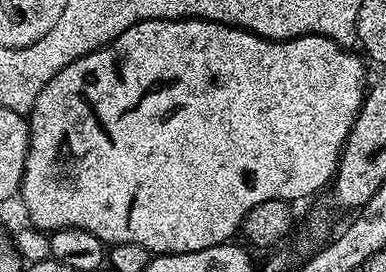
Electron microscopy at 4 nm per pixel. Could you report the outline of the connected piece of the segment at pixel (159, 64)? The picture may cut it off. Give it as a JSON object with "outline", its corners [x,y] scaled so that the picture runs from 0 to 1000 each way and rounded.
{"outline":[[[513,63],[474,77],[347,85],[347,99],[316,114],[316,129],[306,129],[306,143],[282,165],[161,246],[161,261],[150,261],[150,276],[140,276],[140,290],[109,320],[73,430],[73,566],[47,713],[67,746],[80,831],[111,849],[220,842],[269,890],[272,904],[360,893],[399,938],[500,930],[598,890],[609,875],[601,868],[609,857],[614,868],[630,831],[648,761],[668,761],[668,746],[689,746],[689,732],[769,746],[785,724],[813,721],[868,651],[870,603],[881,596],[881,570],[891,555],[891,518],[907,496],[948,338],[946,228],[930,206],[909,210],[902,195],[909,191],[894,169],[811,121],[749,151],[694,151],[640,107],[614,107]]]}

